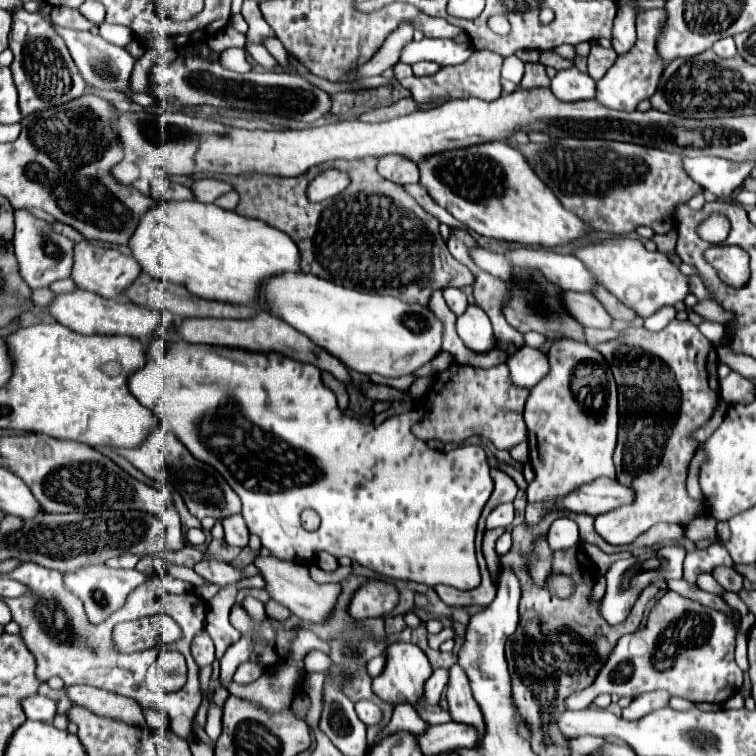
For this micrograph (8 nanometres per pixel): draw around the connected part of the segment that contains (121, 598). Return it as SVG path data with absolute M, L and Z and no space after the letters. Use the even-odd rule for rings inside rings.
M86 565L84 569L64 573L64 585L84 601L88 619L92 623L100 623L110 613L118 611L124 605L128 593L132 589L136 589L138 585L142 585L146 579L148 579L148 575L144 575L144 573L136 571L136 569L130 569L130 571L128 569L110 569L106 565Z

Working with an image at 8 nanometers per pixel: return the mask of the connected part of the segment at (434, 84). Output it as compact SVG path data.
M474 51L472 57L460 65L454 67L442 67L436 75L426 77L408 77L402 79L402 87L410 89L412 97L416 101L432 101L436 97L452 97L452 99L464 99L464 97L478 97L484 101L498 99L502 95L500 87L500 65L504 57L492 53L492 51Z

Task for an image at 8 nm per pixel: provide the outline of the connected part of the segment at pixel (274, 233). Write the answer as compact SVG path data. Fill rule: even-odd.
M158 201L152 209L148 209L130 241L128 247L132 249L132 257L136 257L138 265L144 273L166 279L176 285L184 285L190 293L204 297L204 299L218 299L228 303L246 303L254 305L258 299L258 287L264 279L280 273L296 273L300 271L300 253L280 229L272 229L262 221L242 217L234 211L224 211L214 203L200 203L200 201Z

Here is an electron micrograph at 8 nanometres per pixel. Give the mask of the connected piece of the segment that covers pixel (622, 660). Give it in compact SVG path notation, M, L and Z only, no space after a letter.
M666 591L650 609L646 627L620 637L612 649L612 655L608 655L604 669L600 669L596 675L596 681L588 689L570 695L566 707L572 711L586 709L602 693L638 697L656 689L664 689L670 695L684 697L692 703L724 703L728 697L742 689L744 673L734 661L734 647L734 617L690 601L674 591Z

